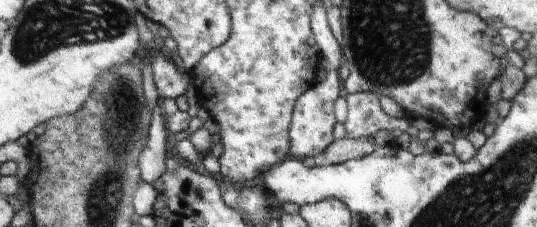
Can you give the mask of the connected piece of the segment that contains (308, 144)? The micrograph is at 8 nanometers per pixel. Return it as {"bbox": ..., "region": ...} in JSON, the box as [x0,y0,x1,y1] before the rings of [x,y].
{"bbox":[291,69,341,160],"region":[[[331,69],[331,73],[310,87],[296,101],[295,111],[292,113],[291,123],[291,150],[293,157],[303,160],[306,157],[314,157],[332,147],[337,140],[333,138],[333,130],[337,122],[337,100],[341,100],[341,84],[338,72]]]}

